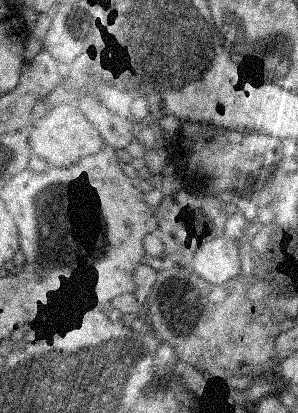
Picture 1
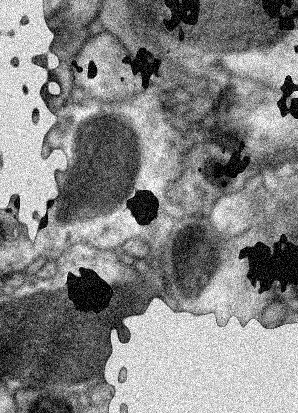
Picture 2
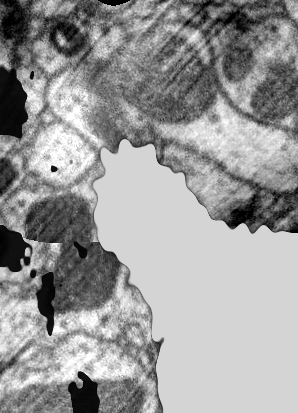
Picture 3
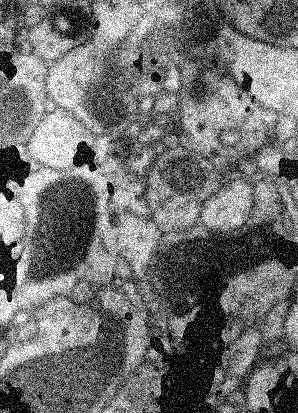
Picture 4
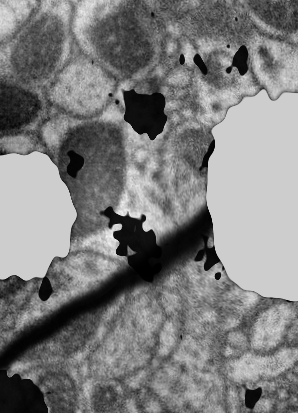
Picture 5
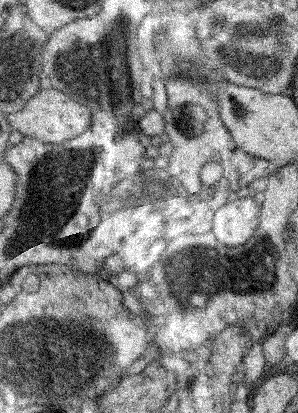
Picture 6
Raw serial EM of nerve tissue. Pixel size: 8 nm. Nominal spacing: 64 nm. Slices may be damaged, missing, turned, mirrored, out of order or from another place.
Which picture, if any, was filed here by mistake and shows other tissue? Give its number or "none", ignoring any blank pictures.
none

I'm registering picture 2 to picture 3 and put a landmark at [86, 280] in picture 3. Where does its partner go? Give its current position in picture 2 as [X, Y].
[98, 192]

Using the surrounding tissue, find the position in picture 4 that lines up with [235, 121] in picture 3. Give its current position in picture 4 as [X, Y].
[248, 46]

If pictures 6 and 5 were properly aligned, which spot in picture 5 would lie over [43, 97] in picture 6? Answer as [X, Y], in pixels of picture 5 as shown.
[74, 68]

